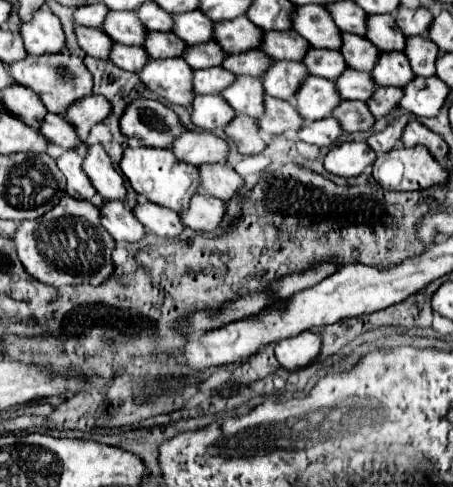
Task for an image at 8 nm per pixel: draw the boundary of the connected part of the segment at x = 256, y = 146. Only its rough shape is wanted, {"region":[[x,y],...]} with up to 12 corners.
{"region":[[236,115],[224,133],[242,155],[266,147],[252,117]]}

